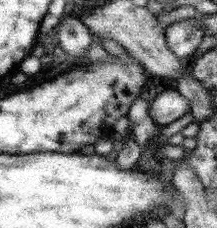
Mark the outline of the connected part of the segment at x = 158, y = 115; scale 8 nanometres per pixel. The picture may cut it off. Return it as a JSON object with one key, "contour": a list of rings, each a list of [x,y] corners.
{"contour":[[[167,89],[153,100],[149,108],[149,117],[155,125],[163,128],[190,111],[188,101],[178,93],[177,90]]]}

